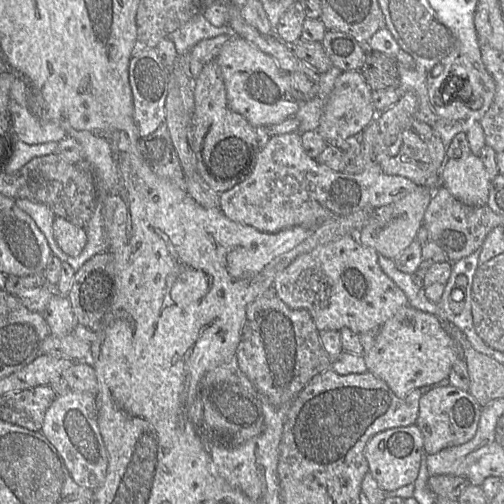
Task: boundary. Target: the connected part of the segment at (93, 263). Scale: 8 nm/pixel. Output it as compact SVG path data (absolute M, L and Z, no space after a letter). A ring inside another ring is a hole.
M107 251L91 257L75 273L67 297L77 319L77 324L81 324L93 332L96 332L101 327L103 316L110 307L114 295L115 277L113 257Z

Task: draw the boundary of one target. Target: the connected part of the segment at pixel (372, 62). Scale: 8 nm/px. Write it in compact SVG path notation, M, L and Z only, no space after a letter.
M366 50L360 72L372 91L398 89L400 74L395 57L375 50Z

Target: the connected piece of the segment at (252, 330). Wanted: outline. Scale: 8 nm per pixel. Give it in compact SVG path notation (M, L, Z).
M273 286L248 306L236 357L239 368L260 396L266 397L275 406L292 404L312 378L329 370L332 365L332 360L322 345L319 331L309 312L304 309L289 308L277 296Z

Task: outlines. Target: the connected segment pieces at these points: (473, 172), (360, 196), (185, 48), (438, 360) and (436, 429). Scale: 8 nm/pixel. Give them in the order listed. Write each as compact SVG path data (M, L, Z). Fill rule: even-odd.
M479 156L448 159L441 170L441 185L459 201L470 206L486 206L490 180Z
M292 132L269 138L267 144L258 151L250 175L230 190L220 194L219 208L234 222L251 226L260 232L276 233L295 226L313 228L327 219L347 216L360 210L373 211L402 199L416 187L417 185L408 178L385 174L375 161L367 163L364 170L357 174L335 172L321 166L305 153L299 133Z
M199 12L180 28L170 33L167 39L174 43L177 54L181 56L188 55L201 40L223 34L233 34L228 24L215 27L206 20L203 12Z
M410 305L400 308L379 328L374 346L363 352L368 371L381 378L400 399L412 390L448 378L453 364L460 358L458 345L433 314Z
M452 385L434 388L423 394L419 401L419 413L415 425L420 429L424 452L427 455L462 445L470 441L477 431L482 406L468 392Z

